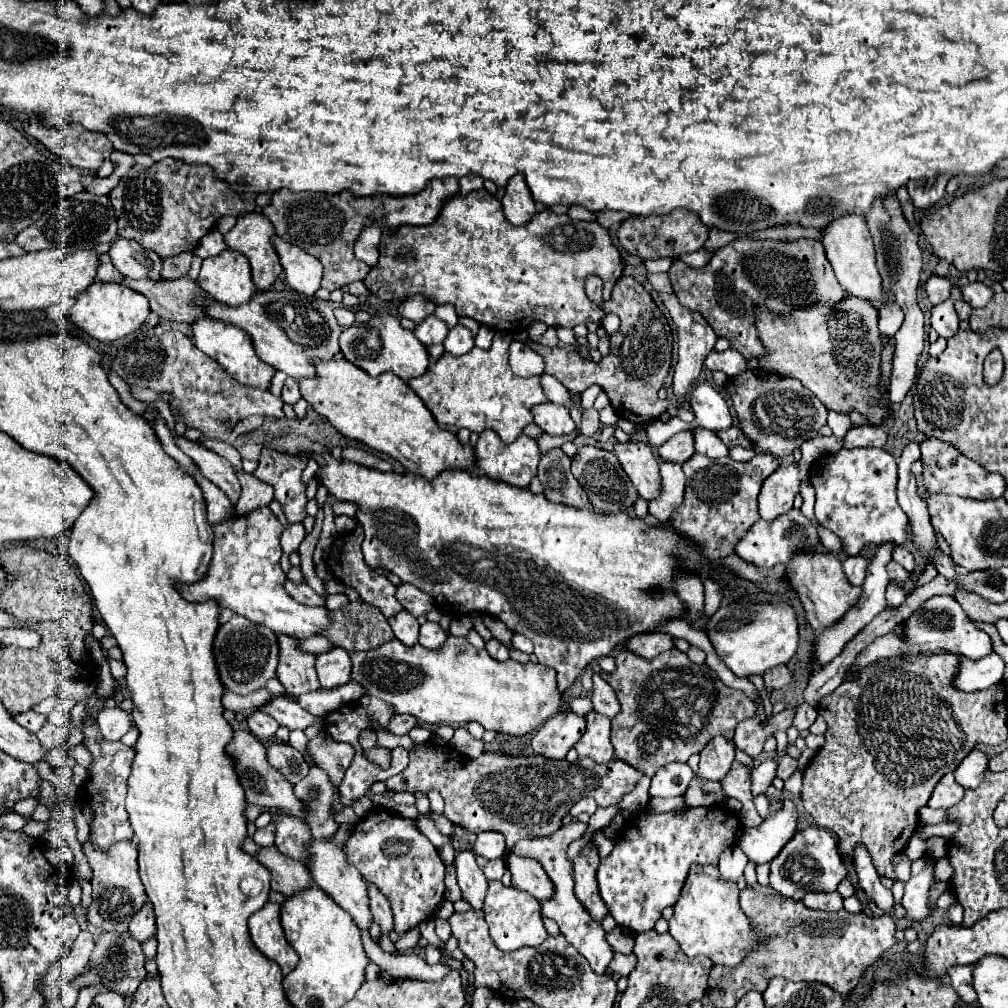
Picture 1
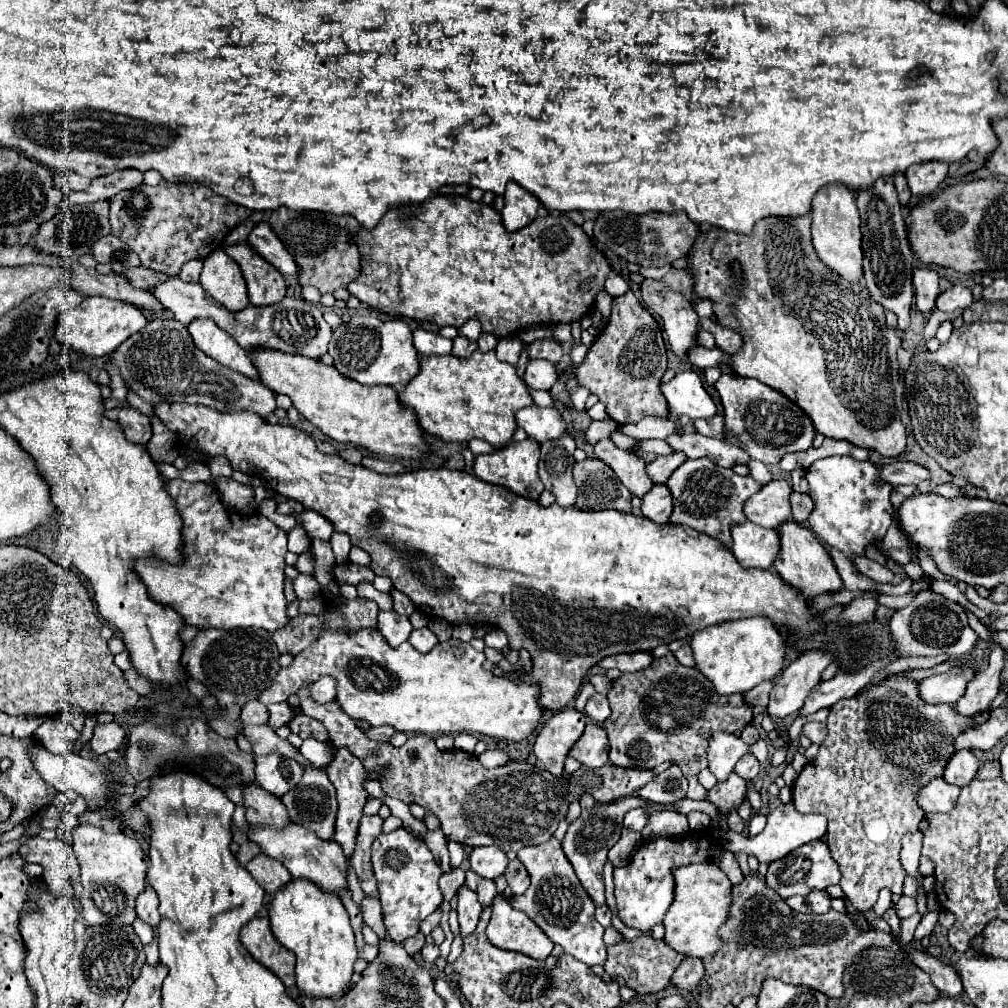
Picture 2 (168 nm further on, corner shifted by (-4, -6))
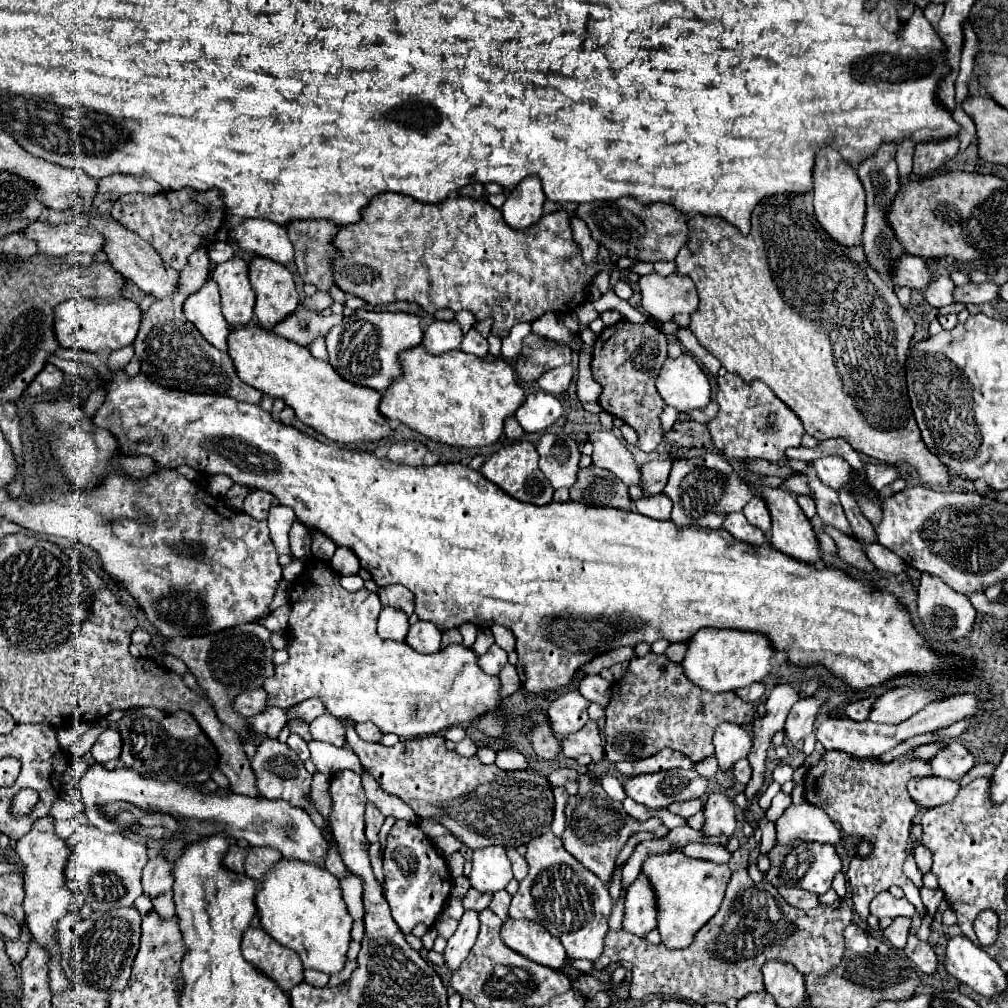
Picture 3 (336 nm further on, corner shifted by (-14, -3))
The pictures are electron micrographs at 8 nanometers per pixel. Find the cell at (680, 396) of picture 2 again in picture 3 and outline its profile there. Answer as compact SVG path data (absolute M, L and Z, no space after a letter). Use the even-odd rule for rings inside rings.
M683 352L677 358L667 356L657 376L657 392L669 406L675 406L679 412L703 408L709 404L711 396L709 380L695 358L689 356L689 352Z

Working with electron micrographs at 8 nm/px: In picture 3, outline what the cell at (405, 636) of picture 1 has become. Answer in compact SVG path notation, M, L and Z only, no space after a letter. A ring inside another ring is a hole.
M383 608L377 620L377 634L383 640L395 640L403 642L409 630L409 620L405 612L399 612L395 608Z

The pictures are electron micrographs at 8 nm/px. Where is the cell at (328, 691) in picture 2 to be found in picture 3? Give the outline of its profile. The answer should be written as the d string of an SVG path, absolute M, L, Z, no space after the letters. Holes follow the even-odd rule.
M305 700L297 706L291 706L287 710L287 722L293 722L293 720L301 720L301 722L307 722L311 724L317 716L321 716L325 712L325 706L321 700Z

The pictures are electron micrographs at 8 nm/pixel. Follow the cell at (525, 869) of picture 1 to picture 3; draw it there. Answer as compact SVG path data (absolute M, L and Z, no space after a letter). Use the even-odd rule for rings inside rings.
M507 848L507 856L509 856L511 864L513 864L513 876L515 876L515 880L523 880L527 876L527 870L529 870L525 858L519 856L519 852L515 848Z

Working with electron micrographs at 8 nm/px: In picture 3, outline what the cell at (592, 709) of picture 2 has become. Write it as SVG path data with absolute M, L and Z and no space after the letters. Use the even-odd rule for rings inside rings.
M599 674L593 676L583 676L579 682L579 692L589 700L597 702L603 708L609 704L609 682L603 680Z

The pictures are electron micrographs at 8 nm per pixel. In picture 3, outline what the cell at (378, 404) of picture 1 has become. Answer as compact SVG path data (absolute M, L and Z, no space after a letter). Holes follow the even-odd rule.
M259 326L233 328L227 336L227 346L227 354L231 354L235 370L245 384L271 398L285 400L285 404L293 408L295 416L321 436L333 442L351 444L367 440L377 442L391 434L387 418L383 418L379 412L381 394L373 392L371 388L359 388L341 380L329 362L313 358L305 346L299 346Z

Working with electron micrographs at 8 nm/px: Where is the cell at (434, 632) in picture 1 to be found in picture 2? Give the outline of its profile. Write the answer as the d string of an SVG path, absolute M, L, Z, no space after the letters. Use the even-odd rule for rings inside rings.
M423 627L423 629L417 629L417 631L411 633L409 643L411 643L417 651L421 651L421 653L429 653L439 641L437 641L437 637L433 635L433 631L431 631L429 627Z

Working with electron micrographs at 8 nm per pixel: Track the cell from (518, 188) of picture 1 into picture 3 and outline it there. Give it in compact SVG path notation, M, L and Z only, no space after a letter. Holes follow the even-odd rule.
M529 176L521 180L521 184L507 196L505 204L501 206L503 220L517 230L529 228L541 218L543 202L545 202L545 192L541 188L541 180Z

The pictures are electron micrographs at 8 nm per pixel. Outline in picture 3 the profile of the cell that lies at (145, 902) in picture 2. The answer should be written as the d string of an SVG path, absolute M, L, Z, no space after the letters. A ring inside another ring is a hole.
M151 854L145 868L143 868L143 890L151 898L157 894L171 890L173 886L173 872L171 864L165 860L163 854Z

